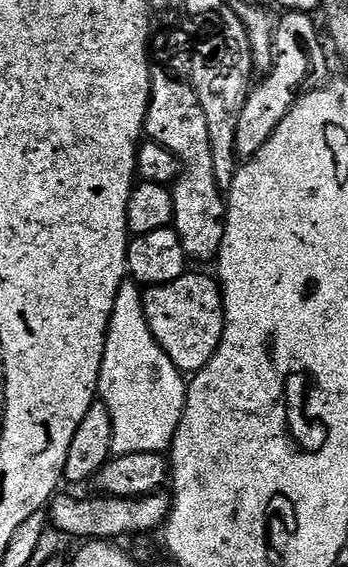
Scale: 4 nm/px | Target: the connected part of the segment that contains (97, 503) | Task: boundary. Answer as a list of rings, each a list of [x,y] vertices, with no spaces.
[[[59,493],[49,504],[49,523],[72,540],[119,541],[122,535],[143,535],[158,527],[160,530],[171,516],[171,501],[172,496],[167,493],[146,495],[140,499],[90,497],[81,501],[74,500],[66,493]]]

